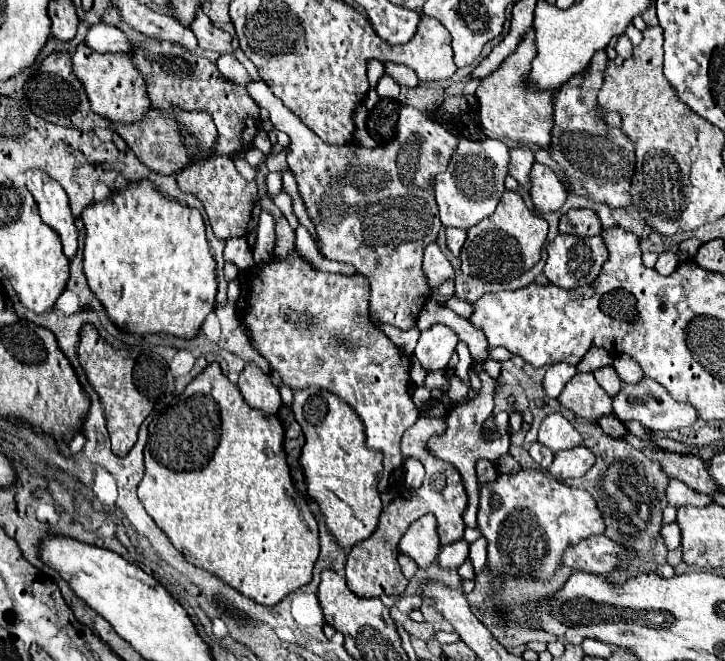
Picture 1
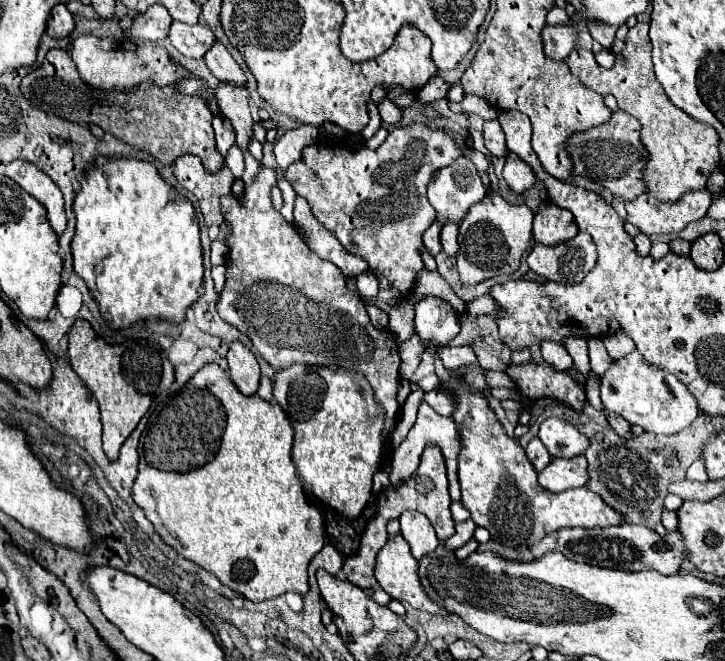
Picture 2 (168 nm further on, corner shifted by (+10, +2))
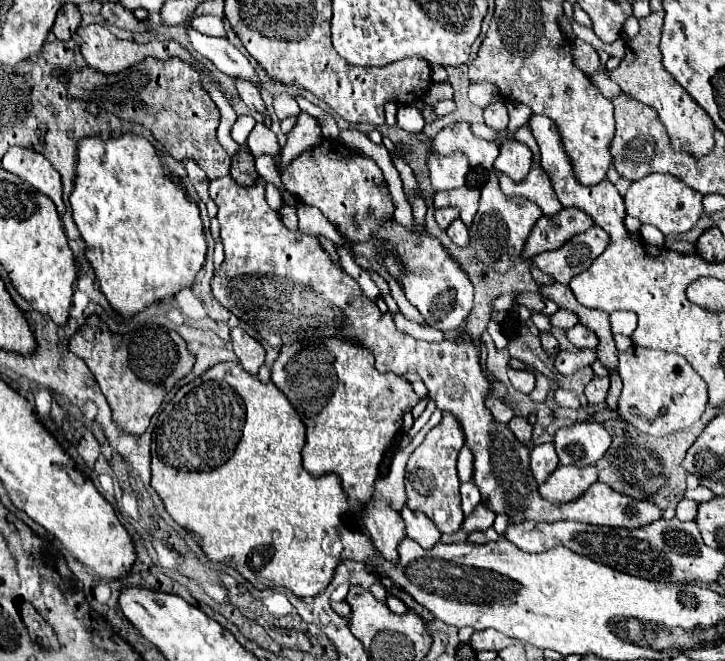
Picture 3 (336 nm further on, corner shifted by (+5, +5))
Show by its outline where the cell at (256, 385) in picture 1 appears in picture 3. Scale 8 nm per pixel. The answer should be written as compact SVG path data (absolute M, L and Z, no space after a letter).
M241 328L231 330L231 344L233 344L233 352L237 354L243 370L249 372L251 376L257 376L257 372L265 360L263 346Z

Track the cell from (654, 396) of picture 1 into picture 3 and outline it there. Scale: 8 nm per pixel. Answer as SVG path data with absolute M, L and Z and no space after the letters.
M631 346L619 354L619 374L623 380L617 402L619 414L643 434L675 434L677 430L693 426L707 408L707 384L679 354Z

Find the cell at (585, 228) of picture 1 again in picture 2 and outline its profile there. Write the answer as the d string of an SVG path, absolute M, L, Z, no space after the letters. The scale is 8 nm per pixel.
M542 203L534 215L534 241L542 245L558 245L578 233L574 217L568 209Z

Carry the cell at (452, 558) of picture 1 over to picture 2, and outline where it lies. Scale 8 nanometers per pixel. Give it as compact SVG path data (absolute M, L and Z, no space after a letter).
M472 519L458 523L458 525L456 525L456 533L446 541L446 547L458 549L460 545L464 545L466 541L470 541L470 539L474 537L474 529L476 529L476 525L474 525Z

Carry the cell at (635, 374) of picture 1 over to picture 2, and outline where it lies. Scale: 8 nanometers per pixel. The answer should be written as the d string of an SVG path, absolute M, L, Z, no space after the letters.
M612 333L606 337L606 349L608 349L608 355L616 361L636 347L634 347L634 341L630 337L626 337L624 333Z

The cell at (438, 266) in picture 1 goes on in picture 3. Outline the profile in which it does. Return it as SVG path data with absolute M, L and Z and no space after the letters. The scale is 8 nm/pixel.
M453 206L441 208L441 210L435 212L435 220L437 220L437 224L439 224L441 230L447 230L447 226L449 226L455 218L459 218L459 210L453 208Z

